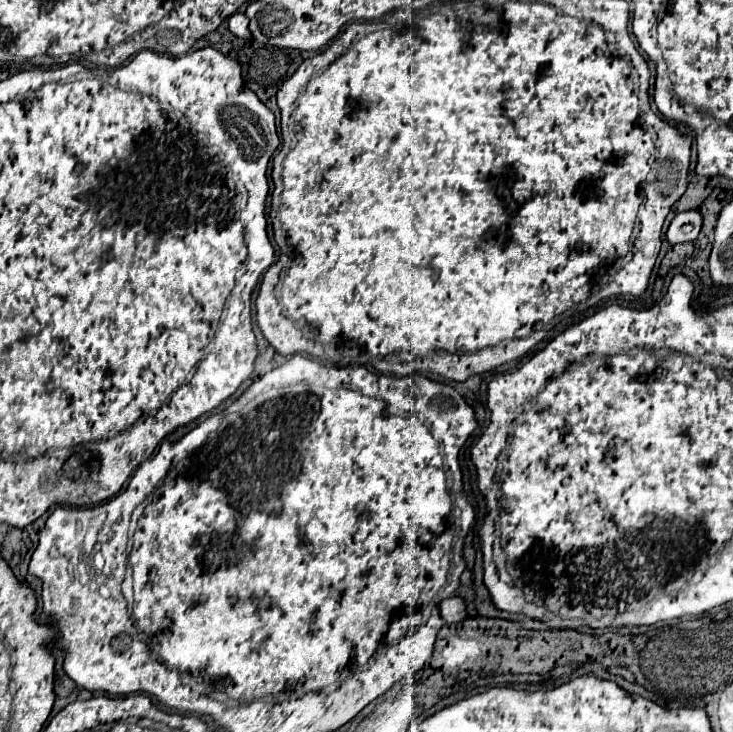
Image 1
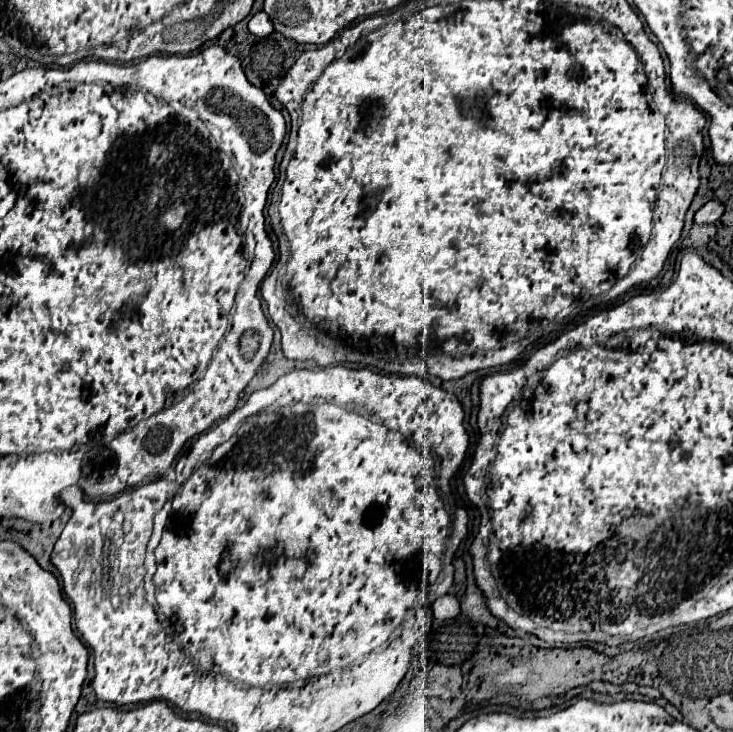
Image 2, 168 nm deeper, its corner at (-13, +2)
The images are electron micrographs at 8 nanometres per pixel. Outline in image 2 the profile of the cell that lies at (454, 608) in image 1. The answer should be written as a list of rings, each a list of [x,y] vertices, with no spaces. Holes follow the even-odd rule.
[[[442,595],[430,605],[430,609],[432,609],[432,617],[438,621],[454,619],[460,613],[460,601],[454,595]]]

